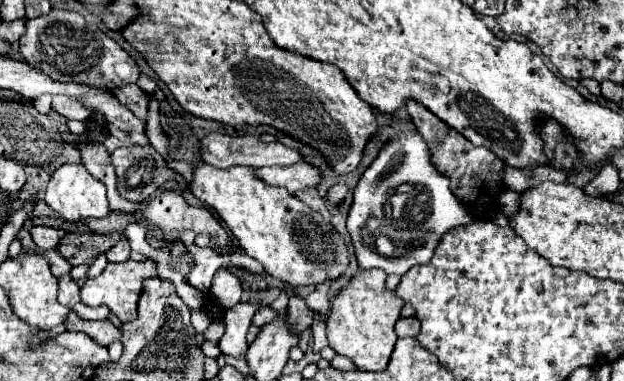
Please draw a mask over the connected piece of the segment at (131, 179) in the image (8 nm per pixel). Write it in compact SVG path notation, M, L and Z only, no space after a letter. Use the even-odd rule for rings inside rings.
M118 147L112 155L112 167L116 171L116 185L118 185L118 193L128 199L128 201L144 201L146 197L150 197L152 193L156 193L166 181L176 181L180 185L180 189L184 191L184 195L190 199L190 189L186 185L186 181L176 173L172 171L166 161L160 157L160 153L154 149L154 147Z

